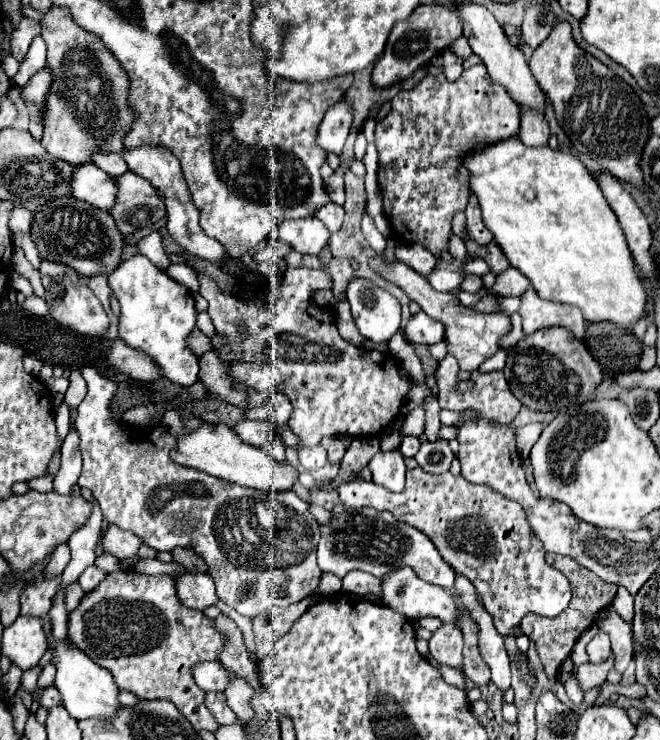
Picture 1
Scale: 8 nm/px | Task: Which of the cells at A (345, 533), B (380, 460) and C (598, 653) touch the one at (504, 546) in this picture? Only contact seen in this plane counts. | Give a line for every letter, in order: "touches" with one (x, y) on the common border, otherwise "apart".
A: touches (412, 527)
B: touches (388, 488)
C: apart

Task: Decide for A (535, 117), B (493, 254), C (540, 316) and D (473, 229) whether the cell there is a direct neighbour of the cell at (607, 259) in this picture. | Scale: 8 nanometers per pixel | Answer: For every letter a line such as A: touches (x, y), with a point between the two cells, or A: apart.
A: touches (529, 145)
B: touches (502, 251)
C: touches (560, 302)
D: touches (481, 216)

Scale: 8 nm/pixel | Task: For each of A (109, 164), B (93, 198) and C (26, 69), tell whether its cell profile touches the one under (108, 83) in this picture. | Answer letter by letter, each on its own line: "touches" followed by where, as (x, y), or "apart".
A: touches (105, 152)
B: touches (81, 163)
C: touches (45, 48)

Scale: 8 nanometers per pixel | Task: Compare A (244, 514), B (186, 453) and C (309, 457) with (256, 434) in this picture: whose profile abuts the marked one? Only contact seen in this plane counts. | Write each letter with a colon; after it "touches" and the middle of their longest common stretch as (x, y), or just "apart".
A: apart
B: touches (246, 442)
C: apart

